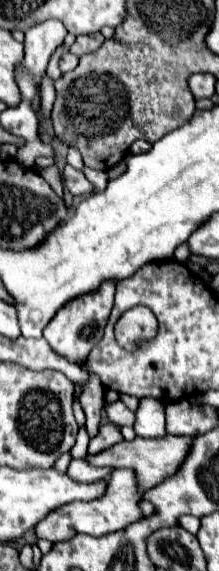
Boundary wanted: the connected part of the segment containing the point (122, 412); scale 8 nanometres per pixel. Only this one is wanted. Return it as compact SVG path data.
M113 402L113 404L105 404L105 410L107 410L107 416L109 420L127 420L127 422L113 422L117 426L133 426L135 424L135 412L131 412L123 402Z

